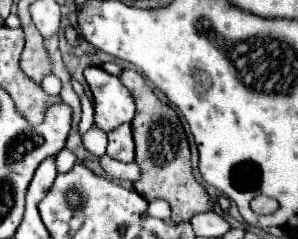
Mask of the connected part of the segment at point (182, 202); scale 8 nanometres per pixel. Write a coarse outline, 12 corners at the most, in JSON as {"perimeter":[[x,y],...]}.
{"perimeter":[[137,71],[135,191],[169,201],[173,223],[211,211],[177,113]]}

